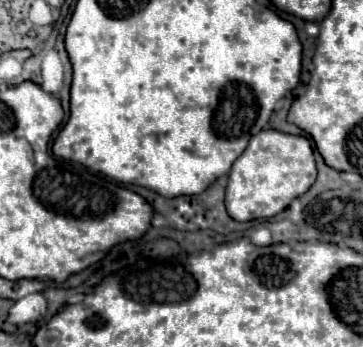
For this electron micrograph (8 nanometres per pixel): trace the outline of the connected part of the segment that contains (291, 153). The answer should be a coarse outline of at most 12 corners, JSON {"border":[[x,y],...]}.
{"border":[[264,129],[234,161],[226,209],[270,219],[316,181],[306,137]]}

